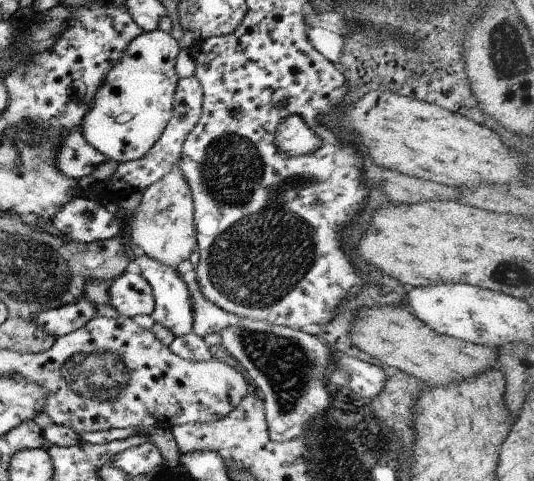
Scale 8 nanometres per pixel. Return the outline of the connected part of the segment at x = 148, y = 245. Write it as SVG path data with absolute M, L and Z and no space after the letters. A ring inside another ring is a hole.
M181 159L173 164L172 170L158 182L144 189L139 207L128 220L131 241L141 247L145 255L173 269L176 269L181 261L189 259L190 253L196 247L194 203L180 163Z

